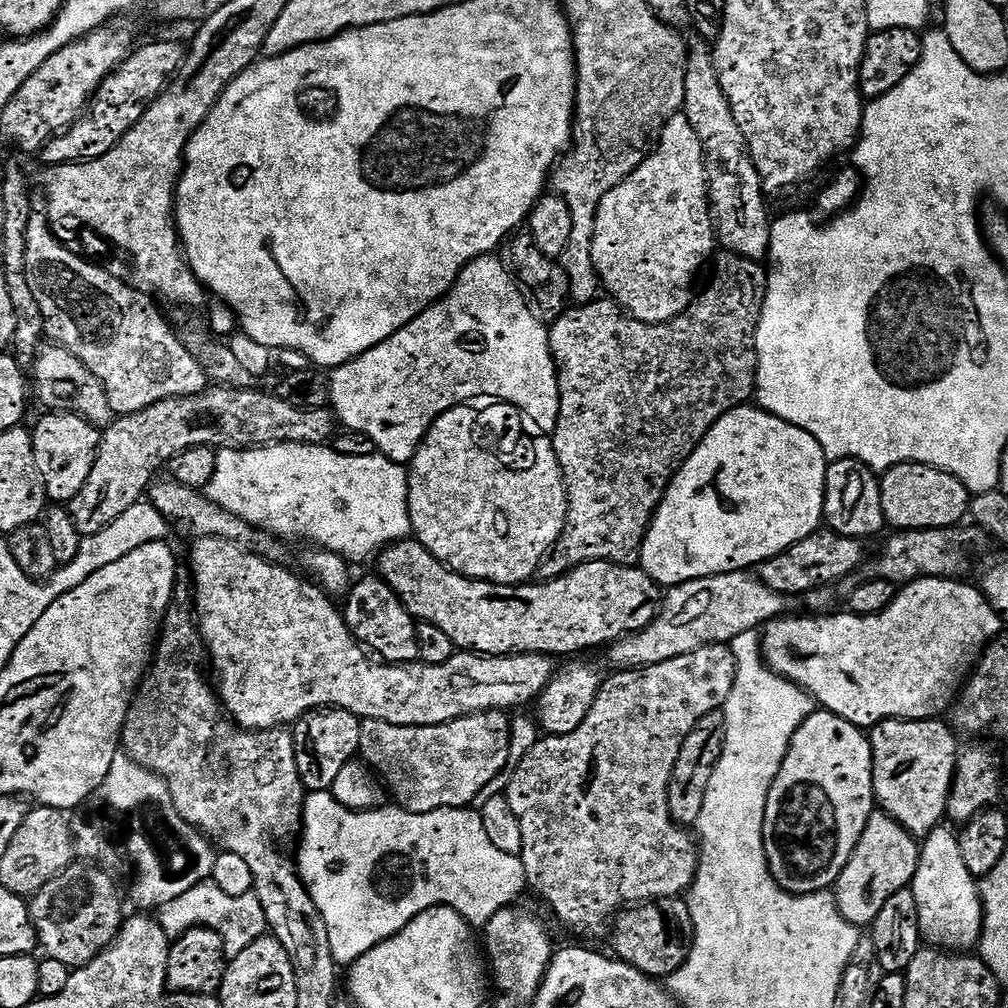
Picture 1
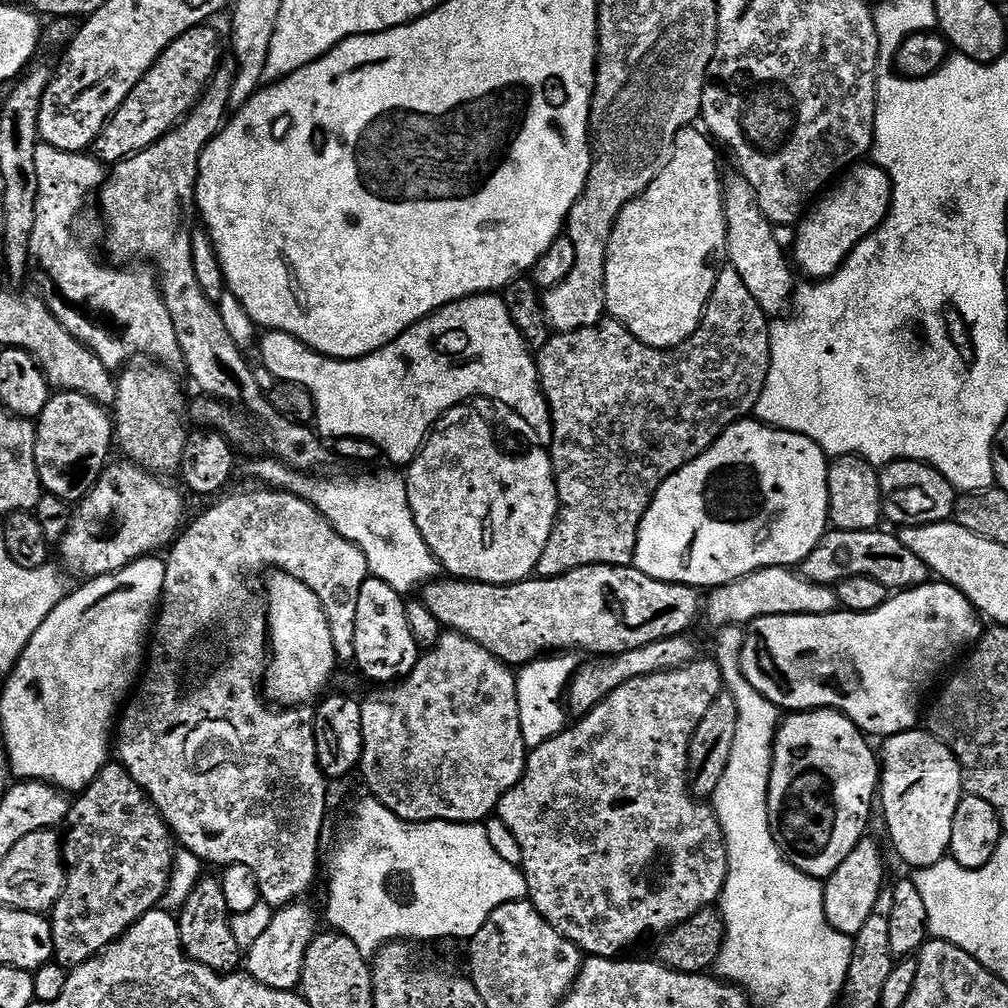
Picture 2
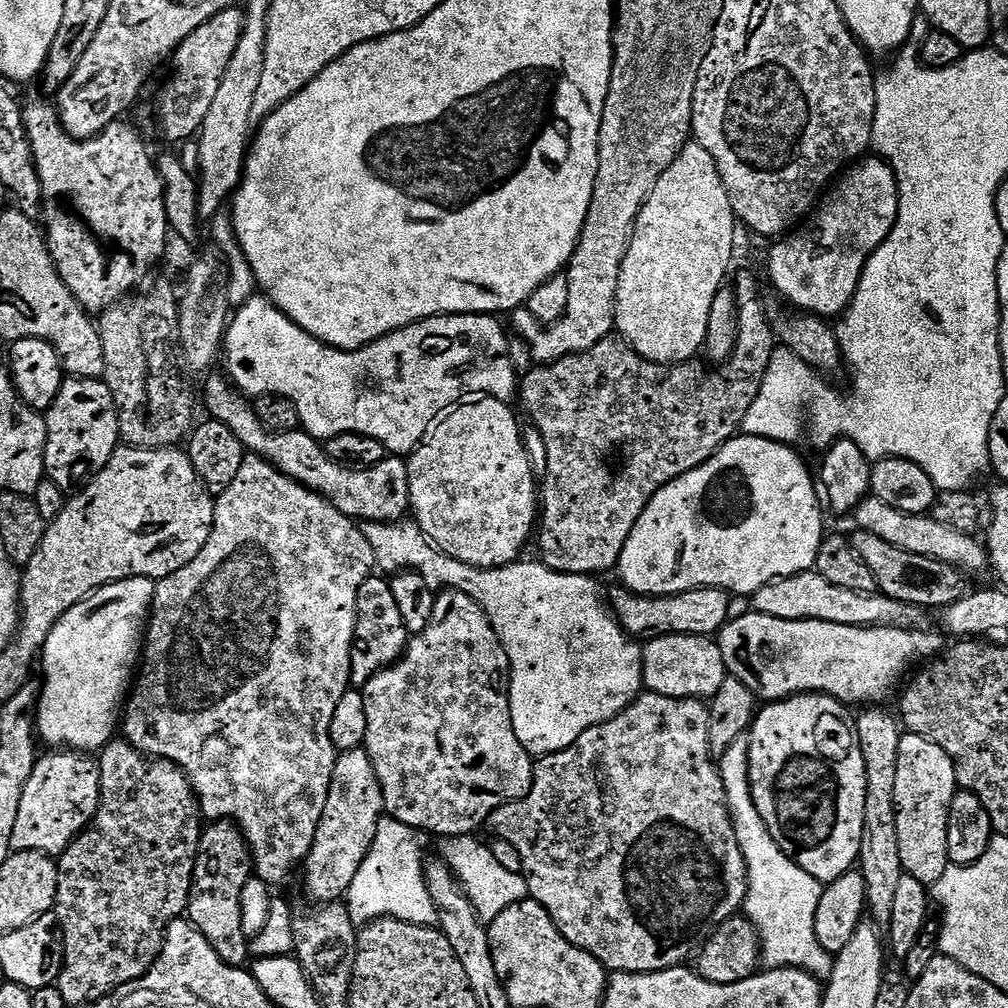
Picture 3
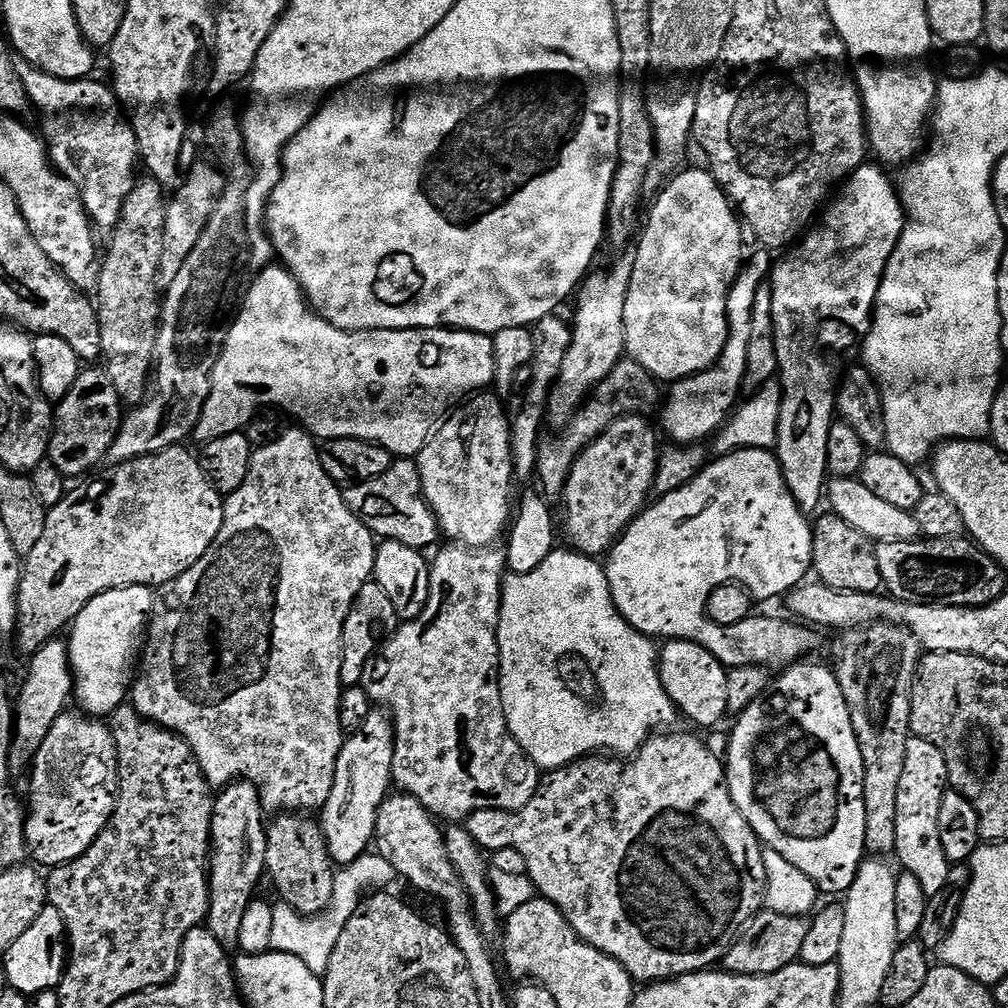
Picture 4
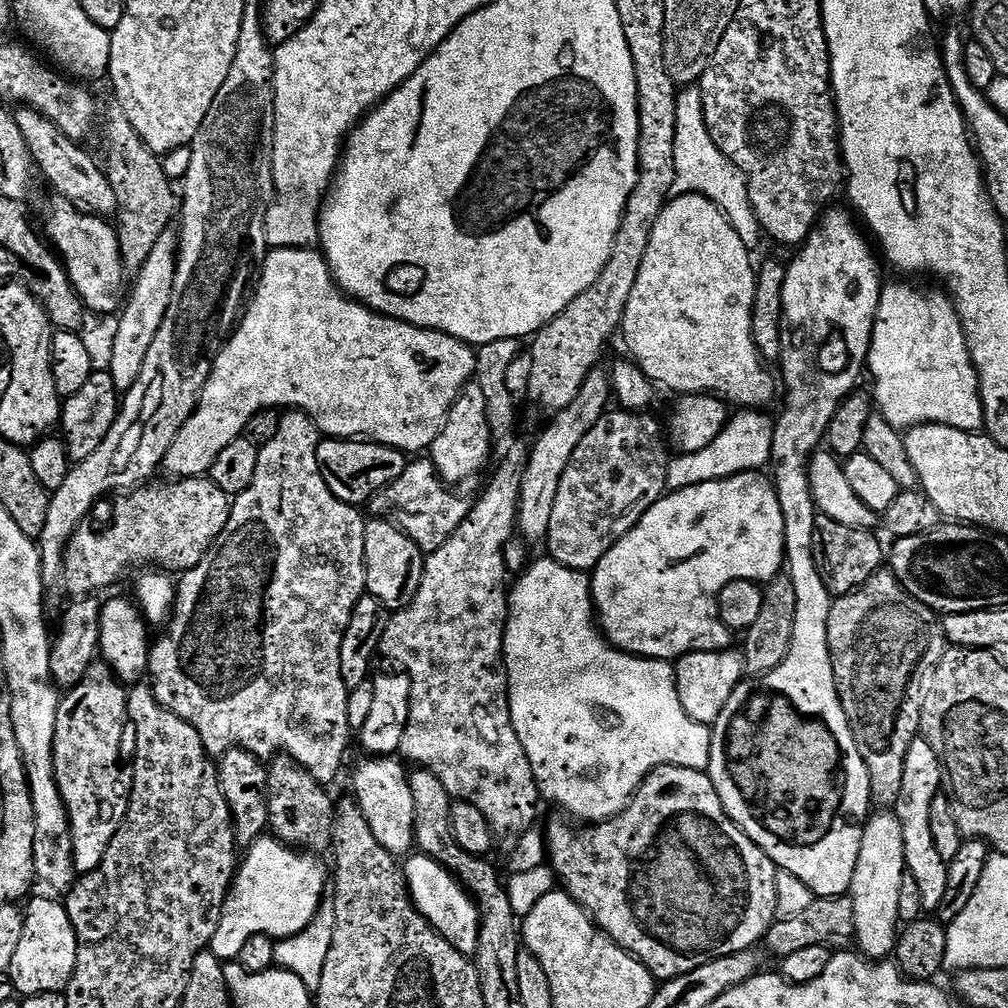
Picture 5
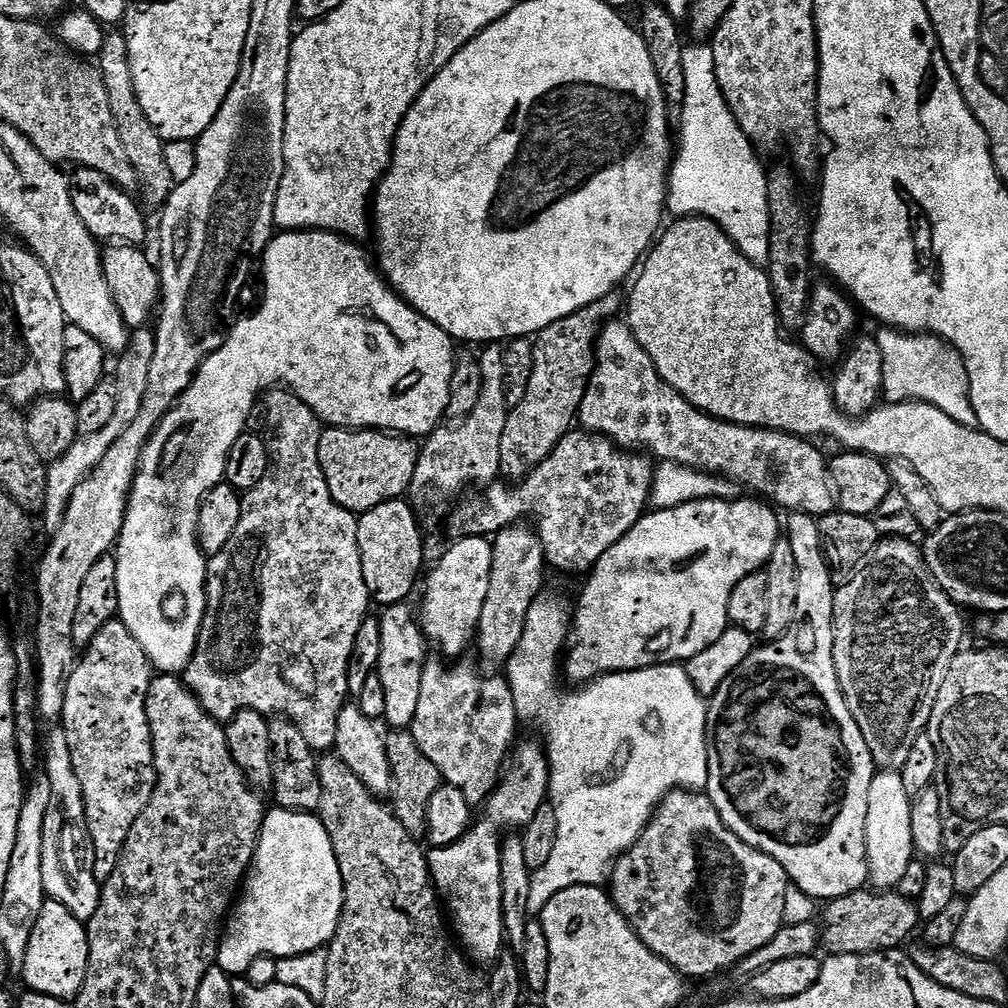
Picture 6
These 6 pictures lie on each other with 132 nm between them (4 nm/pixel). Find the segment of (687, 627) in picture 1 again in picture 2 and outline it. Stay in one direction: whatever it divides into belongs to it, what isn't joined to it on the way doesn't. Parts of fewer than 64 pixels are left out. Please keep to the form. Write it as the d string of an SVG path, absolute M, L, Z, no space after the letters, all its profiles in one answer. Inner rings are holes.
M763 568L721 588L711 589L702 612L705 617L708 615L713 629L719 630L728 624L747 626L767 616L821 616L837 608L836 593L829 585L810 582L792 568Z

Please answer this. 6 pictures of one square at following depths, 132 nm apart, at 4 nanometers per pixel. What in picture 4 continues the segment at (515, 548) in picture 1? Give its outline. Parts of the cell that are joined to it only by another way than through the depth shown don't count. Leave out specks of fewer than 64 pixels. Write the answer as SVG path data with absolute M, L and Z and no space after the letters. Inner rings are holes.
M476 394L467 402L461 403L433 431L420 455L415 457L422 478L424 497L431 506L432 513L436 515L436 523L439 524L441 533L445 537L448 535L447 539L451 543L462 544L465 548L486 548L495 545L499 541L496 539L505 535L514 516L510 416L509 413L504 413L503 406L494 397L484 395L488 394Z

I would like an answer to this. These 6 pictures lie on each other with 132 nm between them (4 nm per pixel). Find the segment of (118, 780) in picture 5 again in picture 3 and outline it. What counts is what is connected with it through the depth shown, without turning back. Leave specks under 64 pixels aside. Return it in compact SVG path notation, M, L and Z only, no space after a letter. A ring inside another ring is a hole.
M52 750L49 756L41 755L22 790L18 818L10 834L12 852L47 852L56 858L75 841L76 837L92 823L100 805L100 766L91 755L75 750Z

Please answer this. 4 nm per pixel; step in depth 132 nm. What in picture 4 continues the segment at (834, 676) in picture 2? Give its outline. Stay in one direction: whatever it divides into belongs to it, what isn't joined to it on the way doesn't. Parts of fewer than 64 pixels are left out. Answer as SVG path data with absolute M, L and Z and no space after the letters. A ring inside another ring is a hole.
M753 614L734 626L709 625L710 635L704 638L705 647L729 669L742 666L758 666L769 670L784 670L803 661L816 648L817 633L800 622L787 624L784 620L767 620L764 616Z

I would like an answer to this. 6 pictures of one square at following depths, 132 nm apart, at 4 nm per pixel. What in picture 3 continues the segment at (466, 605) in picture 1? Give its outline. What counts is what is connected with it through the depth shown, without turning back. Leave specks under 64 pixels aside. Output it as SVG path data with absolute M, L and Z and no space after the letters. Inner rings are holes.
M616 586L612 596L610 592L610 608L620 627L633 638L651 638L653 636L706 636L715 637L720 629L728 623L732 596L722 588L695 588L689 592L680 592L677 596L640 596L637 592L629 592L623 586Z

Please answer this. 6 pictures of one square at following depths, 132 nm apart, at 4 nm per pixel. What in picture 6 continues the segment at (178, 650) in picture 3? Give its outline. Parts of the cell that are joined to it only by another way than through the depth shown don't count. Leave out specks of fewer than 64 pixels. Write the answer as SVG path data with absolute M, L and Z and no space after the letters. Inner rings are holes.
M280 386L267 393L266 399L272 407L272 420L276 423L276 433L270 436L270 463L268 472L258 482L256 488L243 493L240 505L242 514L238 518L238 530L234 530L234 538L226 542L222 551L215 553L208 560L208 613L204 616L204 624L200 628L200 638L196 643L196 653L192 661L182 673L182 679L188 688L196 695L198 702L205 712L209 712L215 720L227 722L233 720L242 710L254 710L269 718L285 717L296 724L298 730L305 735L306 742L316 754L324 754L336 747L336 735L338 734L338 716L349 699L348 690L348 663L354 650L354 642L362 622L369 615L368 604L370 597L366 578L362 578L362 558L358 550L358 519L357 513L348 512L330 494L326 486L326 478L320 469L318 462L318 446L322 422L298 398L289 392L287 388Z

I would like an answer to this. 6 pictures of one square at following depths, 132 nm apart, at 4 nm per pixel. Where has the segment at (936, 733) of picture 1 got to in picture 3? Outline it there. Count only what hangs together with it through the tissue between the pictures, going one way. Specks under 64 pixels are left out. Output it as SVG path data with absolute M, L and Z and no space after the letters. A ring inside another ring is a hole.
M901 735L898 742L898 774L894 778L894 802L898 822L898 851L902 853L902 866L907 875L918 878L926 886L931 886L946 874L950 866L947 854L948 808L958 791L956 771L950 754L942 746L921 736Z

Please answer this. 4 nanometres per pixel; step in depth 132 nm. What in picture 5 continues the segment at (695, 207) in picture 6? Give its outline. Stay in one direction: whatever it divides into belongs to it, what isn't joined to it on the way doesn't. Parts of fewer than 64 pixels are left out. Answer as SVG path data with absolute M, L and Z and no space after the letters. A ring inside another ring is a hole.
M688 86L677 95L678 122L676 123L676 141L674 142L674 166L676 177L672 186L672 196L685 196L693 192L713 200L724 215L752 216L752 203L748 197L748 183L744 175L718 150L714 138L710 138L710 130L704 121L704 103L700 100L700 89Z

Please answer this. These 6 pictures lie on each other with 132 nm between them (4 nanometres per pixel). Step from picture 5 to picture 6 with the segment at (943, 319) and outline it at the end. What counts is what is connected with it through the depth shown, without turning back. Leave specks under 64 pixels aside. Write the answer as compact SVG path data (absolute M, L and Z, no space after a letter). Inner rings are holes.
M884 330L878 336L884 359L883 399L889 404L919 402L932 404L967 428L977 427L976 411L968 396L968 371L964 361L947 340L931 334L909 334L899 330Z

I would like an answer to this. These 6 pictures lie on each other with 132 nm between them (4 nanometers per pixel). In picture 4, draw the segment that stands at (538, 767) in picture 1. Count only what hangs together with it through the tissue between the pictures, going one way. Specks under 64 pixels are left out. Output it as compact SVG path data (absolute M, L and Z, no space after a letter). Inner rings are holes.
M675 732L652 735L627 763L620 758L593 754L583 760L575 760L564 768L549 771L534 798L530 798L530 802L522 811L498 812L494 808L478 810L466 821L469 834L481 849L489 853L503 848L518 850L518 854L526 858L527 877L536 887L537 893L564 915L566 922L582 940L597 948L602 954L617 960L636 982L663 982L678 976L689 976L692 972L703 972L719 965L744 931L744 925L766 904L765 849L746 822L746 818L742 818L738 806L734 806L734 798L730 798L725 761L712 753L703 739Z

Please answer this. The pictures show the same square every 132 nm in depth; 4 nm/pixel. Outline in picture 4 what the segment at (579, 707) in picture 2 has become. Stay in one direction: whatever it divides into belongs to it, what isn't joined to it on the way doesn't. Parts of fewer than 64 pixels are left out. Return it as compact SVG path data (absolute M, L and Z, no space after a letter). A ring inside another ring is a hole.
M669 640L659 649L660 681L681 717L689 716L696 724L712 730L723 716L729 715L726 702L726 678L729 669L703 643L696 640Z

